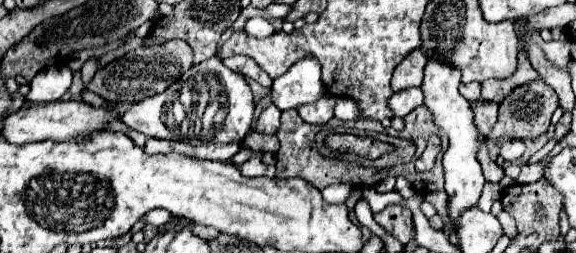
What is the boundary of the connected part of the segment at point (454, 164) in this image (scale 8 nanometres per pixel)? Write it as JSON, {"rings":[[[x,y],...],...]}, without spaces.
{"rings":[[[427,61],[425,79],[423,79],[421,89],[425,95],[425,105],[433,113],[435,125],[439,129],[443,129],[449,137],[449,149],[443,155],[443,169],[445,169],[445,191],[451,201],[449,217],[453,219],[453,223],[457,221],[457,215],[461,211],[477,205],[483,185],[485,185],[481,163],[477,159],[477,153],[481,149],[479,133],[473,123],[471,103],[459,93],[459,85],[461,85],[461,73],[455,67],[449,67],[439,61]]]}

